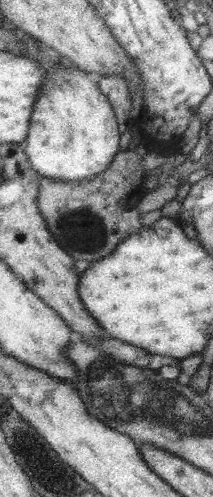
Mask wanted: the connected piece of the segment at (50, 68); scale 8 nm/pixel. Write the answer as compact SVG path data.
M34 49L33 52L22 51L18 55L34 60L47 73L39 87L34 105L31 107L28 133L21 142L32 169L40 176L61 182L91 178L104 171L104 168L111 162L112 156L118 152L120 134L112 106L107 97L99 90L96 78L78 68L62 65L58 57L48 57L42 49Z

